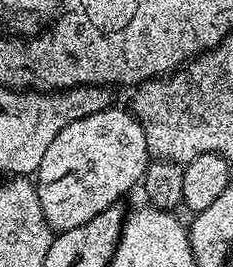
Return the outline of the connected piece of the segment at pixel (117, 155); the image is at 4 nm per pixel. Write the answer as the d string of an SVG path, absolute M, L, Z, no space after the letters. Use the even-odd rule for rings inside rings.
M111 105L68 123L42 157L34 180L43 215L53 232L88 223L143 180L150 162L145 132L129 110L117 107Z

